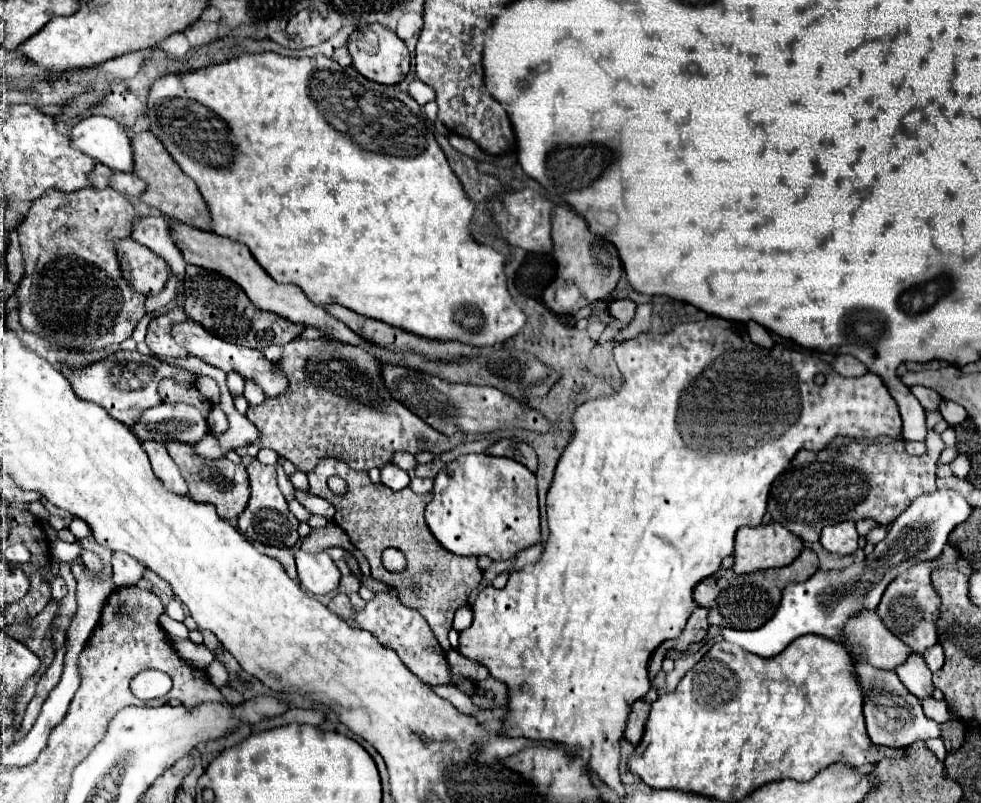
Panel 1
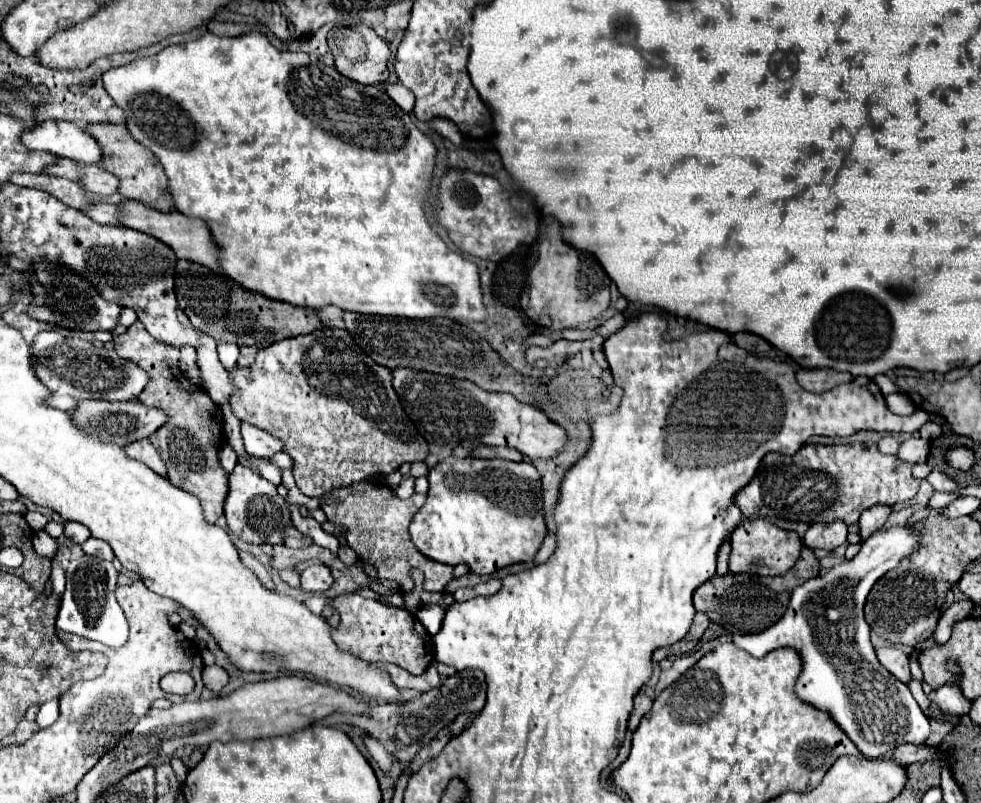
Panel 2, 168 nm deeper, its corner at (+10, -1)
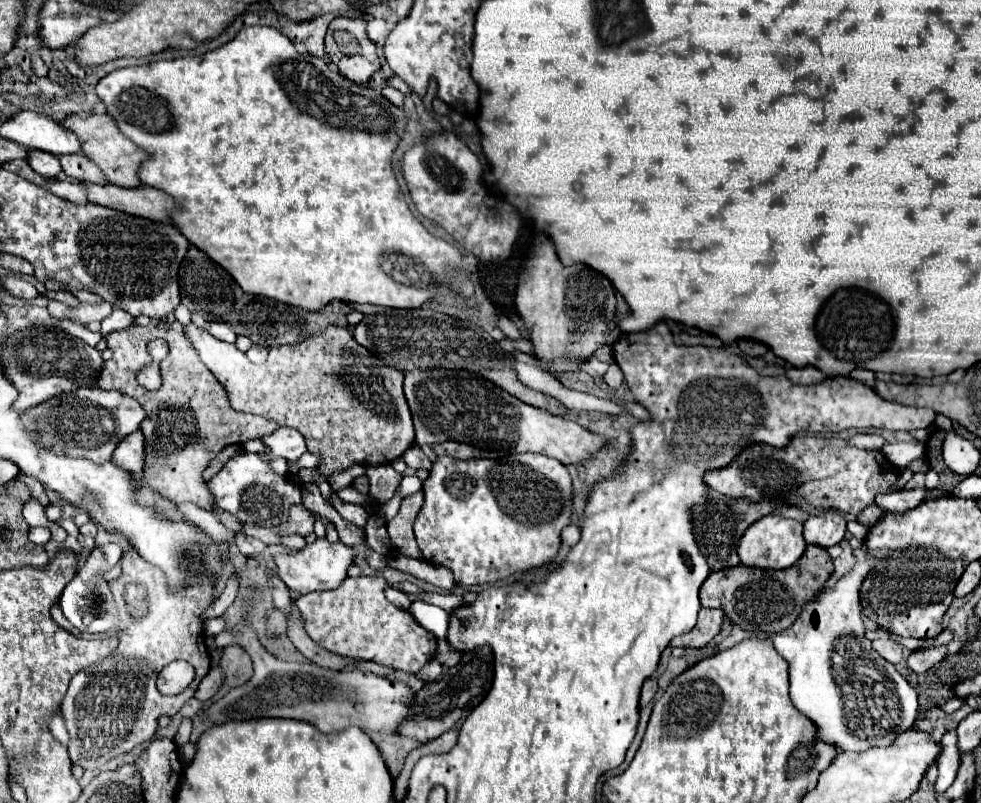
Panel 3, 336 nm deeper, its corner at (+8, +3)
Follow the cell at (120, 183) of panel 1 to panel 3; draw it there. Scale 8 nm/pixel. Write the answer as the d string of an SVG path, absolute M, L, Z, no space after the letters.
M82 152L62 154L62 156L58 156L58 160L62 162L64 174L72 176L74 180L84 180L84 182L94 182L94 184L106 184L106 178L104 178L102 170L92 160L88 160Z

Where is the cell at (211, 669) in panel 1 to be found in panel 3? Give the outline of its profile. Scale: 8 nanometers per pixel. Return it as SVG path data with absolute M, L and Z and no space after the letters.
M214 666L214 668L204 676L204 680L200 682L200 686L198 686L198 690L196 690L194 698L202 700L202 702L210 700L210 698L214 696L214 692L222 686L222 682L224 682L222 670L220 670L220 666Z

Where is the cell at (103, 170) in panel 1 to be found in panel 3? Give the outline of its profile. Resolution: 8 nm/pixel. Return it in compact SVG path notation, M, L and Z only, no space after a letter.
M28 150L28 156L26 156L30 168L34 172L38 172L40 176L46 176L46 178L56 178L62 168L60 168L60 162L54 154L50 152L42 152L42 150Z

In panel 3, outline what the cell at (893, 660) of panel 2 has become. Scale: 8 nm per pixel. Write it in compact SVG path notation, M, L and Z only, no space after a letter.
M888 638L872 640L872 648L874 648L884 660L888 660L888 662L892 662L892 664L898 664L900 660L904 660L900 644L896 644L894 640L888 640Z

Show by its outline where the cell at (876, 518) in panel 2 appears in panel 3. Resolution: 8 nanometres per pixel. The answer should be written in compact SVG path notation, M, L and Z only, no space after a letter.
M914 488L914 490L898 490L890 494L880 494L876 498L876 504L884 512L906 512L910 508L916 508L924 500L926 500L926 488Z

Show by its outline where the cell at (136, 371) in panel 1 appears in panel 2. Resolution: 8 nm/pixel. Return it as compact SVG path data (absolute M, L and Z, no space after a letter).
M40 332L30 350L36 376L52 392L48 404L66 412L76 410L82 400L136 400L142 394L144 386L150 382L146 370L142 370L134 362L120 358L116 352L98 348L86 340L64 338L56 332Z

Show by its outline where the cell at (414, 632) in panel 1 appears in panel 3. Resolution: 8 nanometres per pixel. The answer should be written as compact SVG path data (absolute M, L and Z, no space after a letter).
M382 574L358 578L348 576L336 590L310 592L294 602L302 612L308 636L328 652L348 658L372 660L394 670L416 674L428 660L434 658L436 638L424 630L406 610L400 610L386 600L386 586L388 582Z

